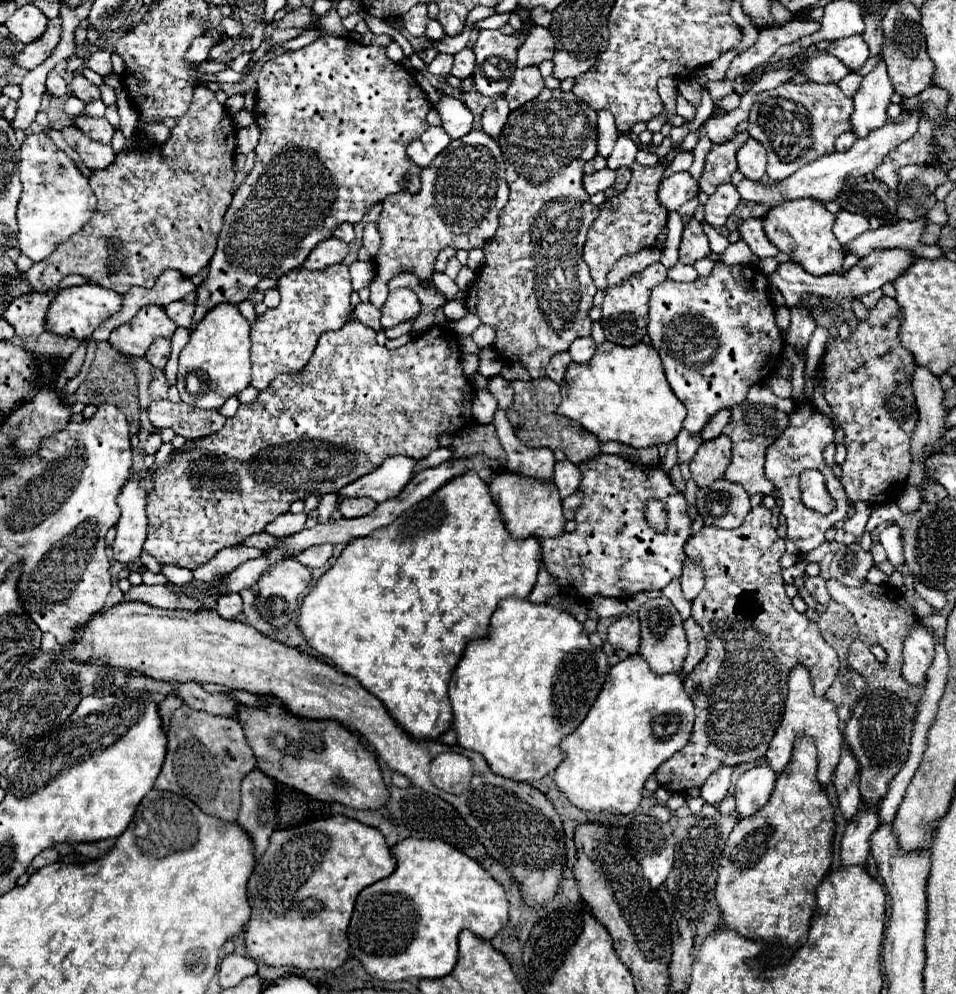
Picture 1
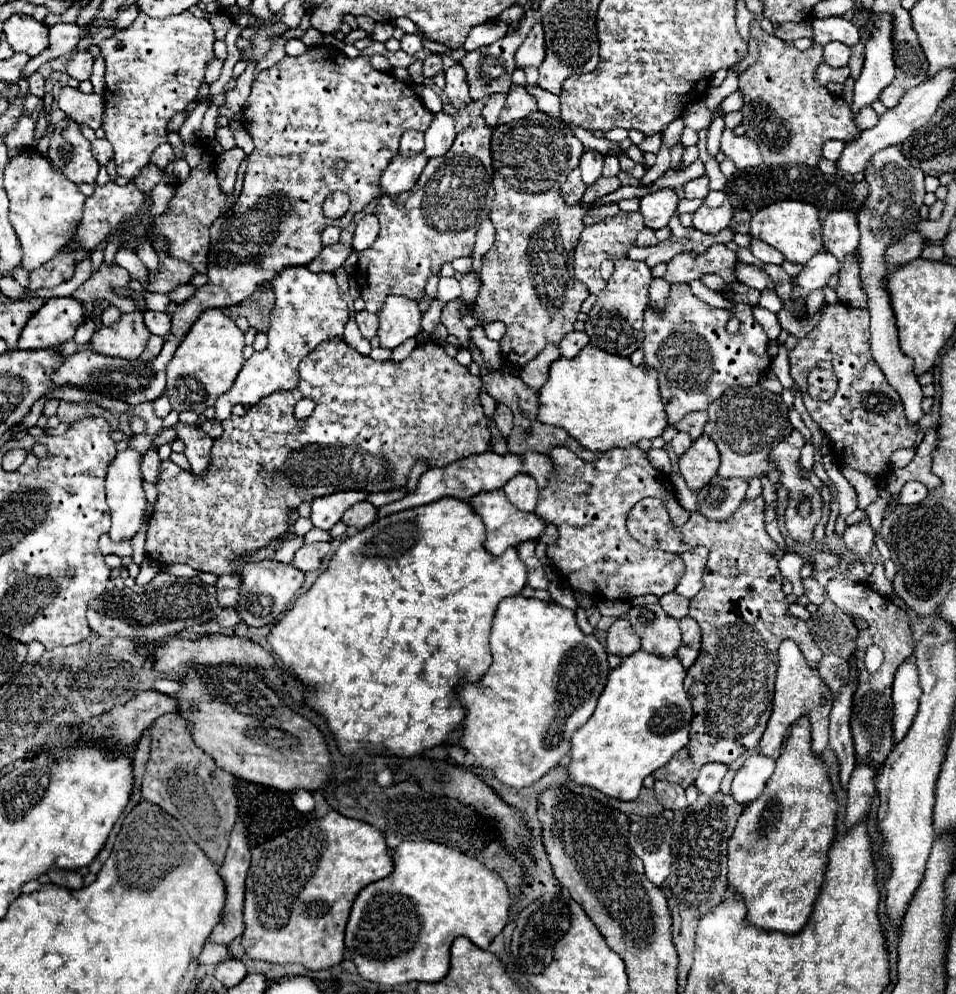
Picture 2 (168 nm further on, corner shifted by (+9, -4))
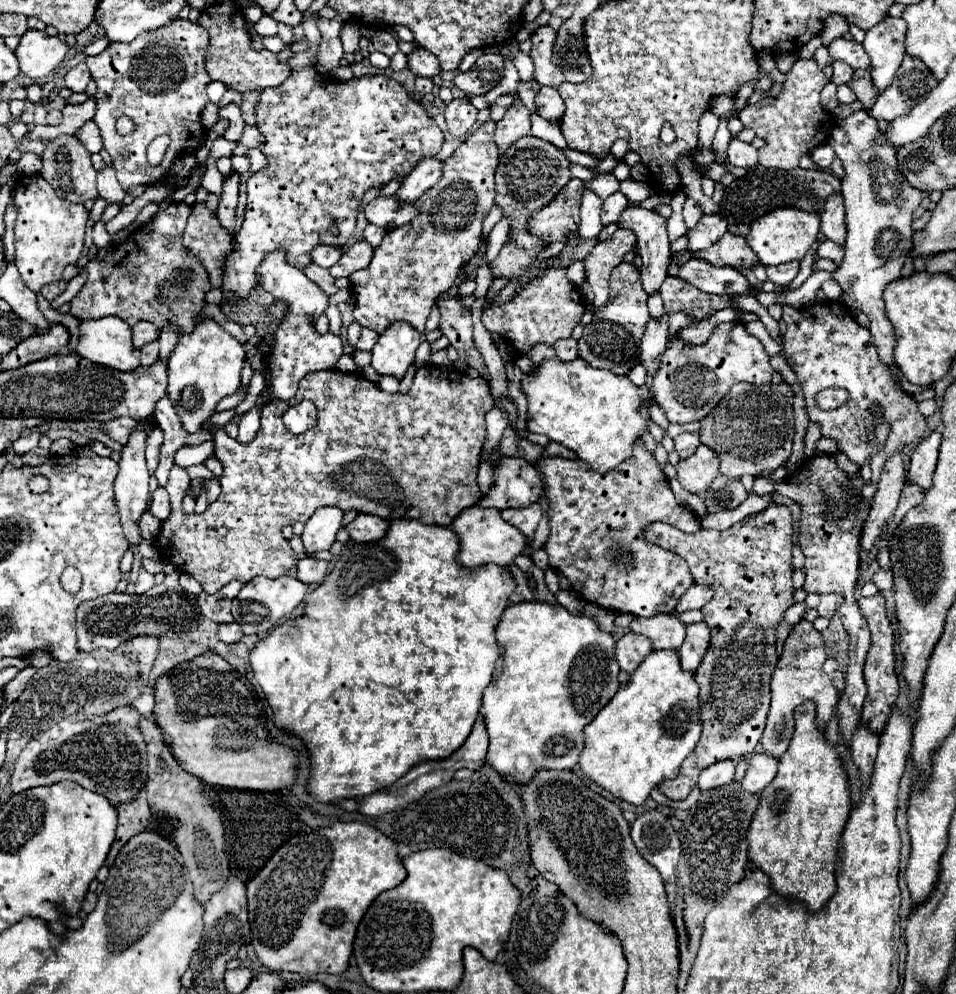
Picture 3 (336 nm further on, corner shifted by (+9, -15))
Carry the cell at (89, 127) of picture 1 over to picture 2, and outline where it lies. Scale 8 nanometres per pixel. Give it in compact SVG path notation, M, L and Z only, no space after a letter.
M95 139L91 143L91 151L93 151L93 157L99 161L99 165L107 165L113 159L113 147L107 139Z

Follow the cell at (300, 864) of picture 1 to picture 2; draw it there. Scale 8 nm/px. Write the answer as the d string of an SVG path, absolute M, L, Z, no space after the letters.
M337 811L265 841L251 851L243 911L245 951L251 959L301 963L313 971L341 963L345 925L357 893L391 871L393 859L383 833Z

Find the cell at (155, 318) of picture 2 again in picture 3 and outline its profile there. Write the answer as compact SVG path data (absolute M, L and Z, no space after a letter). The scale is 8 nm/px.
M141 322L141 324L133 326L133 344L137 348L141 348L141 346L145 346L145 344L157 340L157 338L159 338L159 332L157 332L157 328L153 324Z

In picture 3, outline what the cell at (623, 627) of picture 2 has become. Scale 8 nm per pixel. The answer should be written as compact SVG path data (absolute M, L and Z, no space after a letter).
M627 632L619 642L617 642L617 648L615 648L615 656L617 656L617 662L621 666L621 670L627 670L629 674L635 672L635 668L639 666L639 662L651 654L651 644L645 636L641 634L635 634L635 632Z

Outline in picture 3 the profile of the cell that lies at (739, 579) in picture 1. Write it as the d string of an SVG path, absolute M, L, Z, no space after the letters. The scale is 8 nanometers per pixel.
M771 504L765 510L747 516L727 530L701 528L699 532L687 534L665 522L651 522L645 528L645 540L649 544L665 548L681 556L687 562L695 584L707 586L715 592L713 598L701 610L703 622L711 630L711 642L701 666L695 672L695 680L699 684L699 716L701 716L703 732L701 732L699 744L681 766L679 776L675 780L663 780L657 786L659 792L663 792L669 800L685 800L687 794L695 788L697 776L703 768L723 762L723 760L747 758L755 752L755 746L761 740L767 712L769 712L769 700L771 700L769 682L777 664L777 650L775 650L777 628L783 622L785 610L793 604L795 588L791 582L791 576L793 576L791 534L793 534L791 512L787 506L779 506L779 504Z

